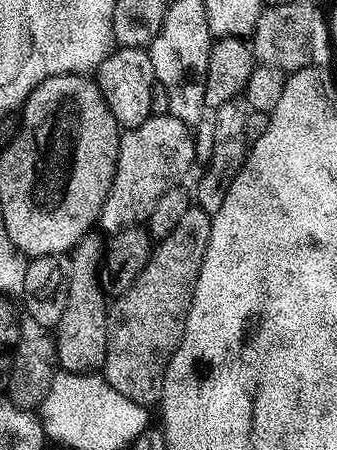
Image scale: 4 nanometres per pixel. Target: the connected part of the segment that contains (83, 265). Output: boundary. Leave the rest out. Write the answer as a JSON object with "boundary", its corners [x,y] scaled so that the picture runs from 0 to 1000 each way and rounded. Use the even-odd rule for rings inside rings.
{"boundary":[[[255,522],[199,571],[199,682],[163,724],[163,802],[205,829],[273,831],[312,807],[318,780],[318,653],[300,640],[306,536]],[[205,578],[205,580],[202,580]],[[315,667],[315,669],[312,669]]]}

